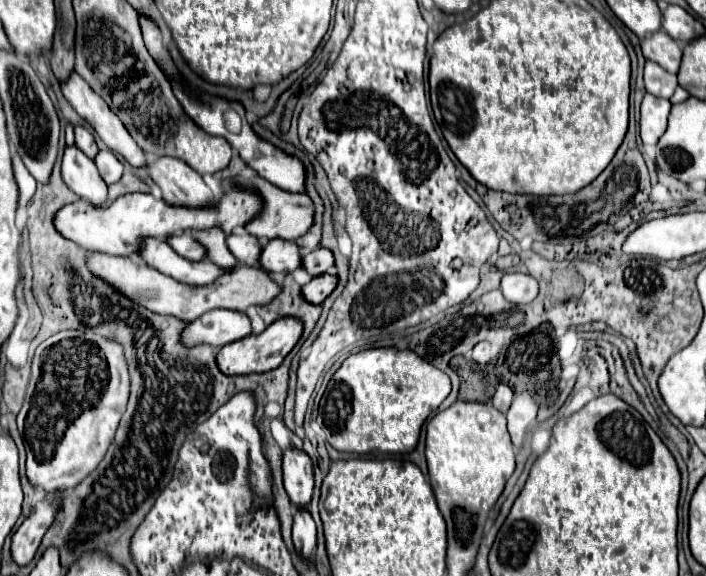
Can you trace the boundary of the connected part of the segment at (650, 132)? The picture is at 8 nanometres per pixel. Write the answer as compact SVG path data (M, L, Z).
M645 95L641 103L641 139L645 145L655 145L659 137L667 129L667 117L669 117L671 103L667 99Z

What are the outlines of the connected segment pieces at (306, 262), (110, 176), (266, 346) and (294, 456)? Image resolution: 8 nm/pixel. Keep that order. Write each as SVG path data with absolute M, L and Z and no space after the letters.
M315 249L313 253L305 255L303 261L301 261L301 267L311 275L311 277L317 277L317 275L323 275L327 273L331 267L333 267L333 253L329 249Z
M109 149L99 151L99 155L95 157L95 165L97 165L99 175L103 177L103 181L105 181L107 185L117 183L117 181L121 179L121 175L123 175L123 163L121 163L121 161L115 157L115 153L109 151Z
M291 317L279 319L273 325L269 325L261 335L249 335L245 339L239 339L237 343L221 347L219 353L217 353L217 367L225 375L245 375L245 373L265 373L265 371L271 371L271 369L281 365L283 357L299 341L301 331L303 331L301 321L291 319Z
M289 449L283 457L283 481L295 509L309 509L313 495L313 463L307 453Z

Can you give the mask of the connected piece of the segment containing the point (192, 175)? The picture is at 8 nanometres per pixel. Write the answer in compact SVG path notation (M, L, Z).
M161 157L149 163L147 169L151 179L163 189L163 199L169 205L209 207L209 203L217 203L217 197L201 175L175 157Z

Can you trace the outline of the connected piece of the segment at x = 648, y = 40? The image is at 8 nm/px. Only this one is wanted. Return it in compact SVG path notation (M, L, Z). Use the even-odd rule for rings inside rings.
M657 31L649 37L645 37L643 43L641 43L641 49L643 49L643 55L645 55L647 61L659 63L669 73L679 71L681 47L665 31Z

